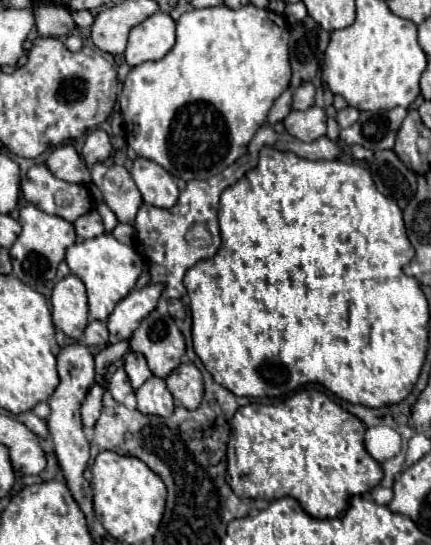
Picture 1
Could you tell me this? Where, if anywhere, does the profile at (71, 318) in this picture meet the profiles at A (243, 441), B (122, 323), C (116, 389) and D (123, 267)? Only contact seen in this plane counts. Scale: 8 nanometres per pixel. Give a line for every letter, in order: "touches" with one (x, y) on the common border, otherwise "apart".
A: apart
B: apart
C: apart
D: touches (85, 291)

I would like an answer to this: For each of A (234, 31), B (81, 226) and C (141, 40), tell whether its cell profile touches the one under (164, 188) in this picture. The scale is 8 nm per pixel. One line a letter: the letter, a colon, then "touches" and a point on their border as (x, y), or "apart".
A: touches (159, 165)
B: apart
C: apart

